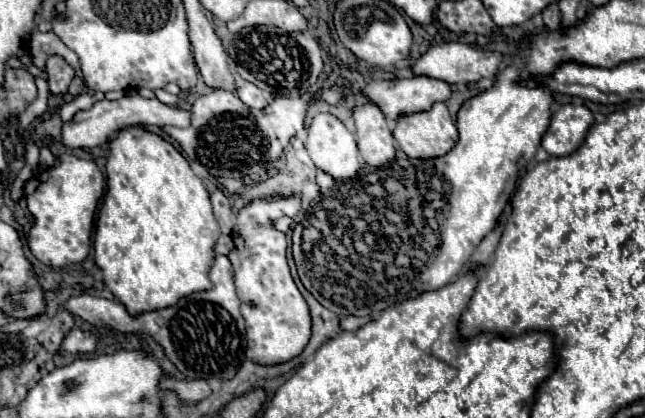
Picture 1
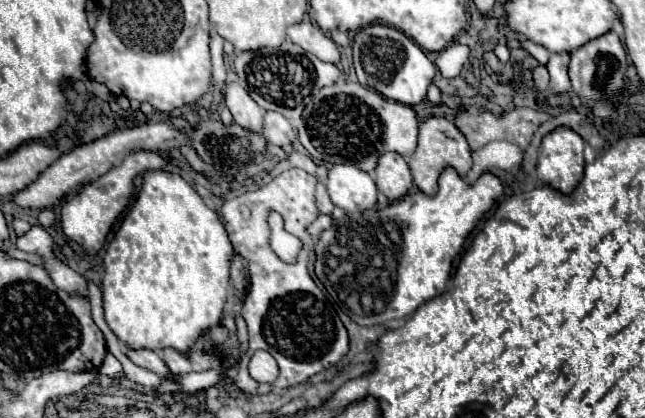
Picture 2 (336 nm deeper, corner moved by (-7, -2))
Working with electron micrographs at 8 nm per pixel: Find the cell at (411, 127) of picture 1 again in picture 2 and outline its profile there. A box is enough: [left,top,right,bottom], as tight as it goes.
[409,117,473,195]

